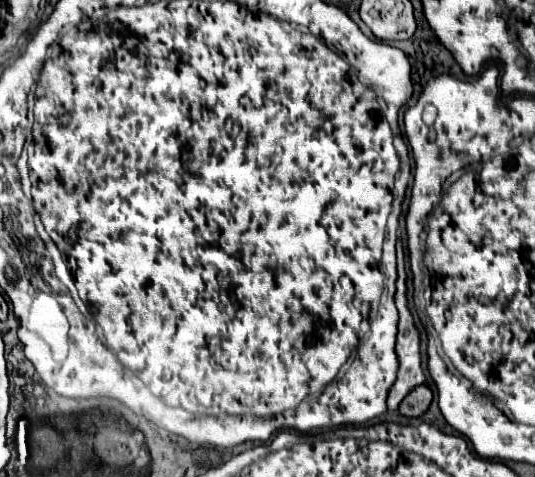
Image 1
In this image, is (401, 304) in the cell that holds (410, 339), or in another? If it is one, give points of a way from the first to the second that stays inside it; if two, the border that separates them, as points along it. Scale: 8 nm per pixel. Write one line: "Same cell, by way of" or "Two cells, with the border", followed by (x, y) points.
Same cell, by way of (406, 322)

